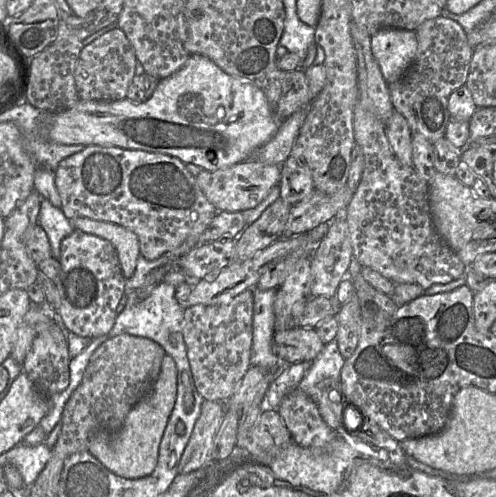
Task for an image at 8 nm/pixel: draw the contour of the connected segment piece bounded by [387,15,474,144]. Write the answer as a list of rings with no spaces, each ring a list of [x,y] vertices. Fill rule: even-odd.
[[[438,16],[424,21],[415,30],[418,47],[415,59],[404,75],[397,81],[387,84],[392,105],[407,121],[412,134],[423,135],[431,144],[444,136],[450,120],[448,98],[450,94],[465,84],[469,73],[474,49],[469,45],[467,35],[462,26],[445,16]]]

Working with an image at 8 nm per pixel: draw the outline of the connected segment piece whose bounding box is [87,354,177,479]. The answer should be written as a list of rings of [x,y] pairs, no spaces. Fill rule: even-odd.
[[[165,355],[160,373],[149,394],[128,413],[123,426],[115,433],[97,433],[89,440],[87,451],[113,474],[137,479],[148,476],[157,465],[160,442],[177,396],[177,367],[174,359]]]

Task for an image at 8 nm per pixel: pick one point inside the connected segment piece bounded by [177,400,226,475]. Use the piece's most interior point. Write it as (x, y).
(197, 453)

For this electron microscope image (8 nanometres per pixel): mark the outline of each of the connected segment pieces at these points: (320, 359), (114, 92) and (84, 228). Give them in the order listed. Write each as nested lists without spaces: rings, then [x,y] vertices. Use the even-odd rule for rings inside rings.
[[[336,339],[326,344],[313,359],[308,372],[304,375],[298,388],[305,392],[316,404],[321,396],[318,384],[324,379],[340,380],[345,359],[342,357]]]
[[[120,28],[112,29],[84,46],[80,51],[74,72],[79,100],[107,102],[125,99],[135,76],[136,63],[135,50]]]
[[[90,218],[69,219],[74,229],[108,240],[115,248],[125,279],[133,276],[140,244],[137,235],[123,226]]]

